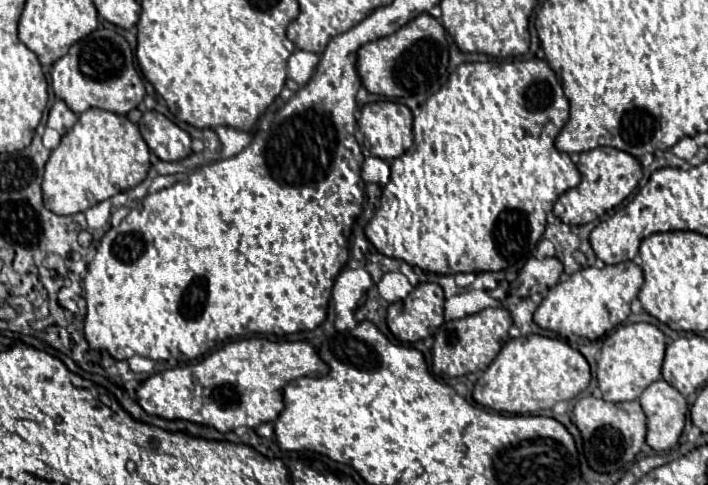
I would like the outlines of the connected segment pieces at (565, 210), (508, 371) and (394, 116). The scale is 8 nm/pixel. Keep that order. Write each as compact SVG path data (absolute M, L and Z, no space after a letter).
M596 147L592 151L580 153L578 169L582 173L580 185L566 191L562 197L558 197L554 205L554 215L568 225L584 225L602 217L606 211L620 205L636 189L638 181L642 179L640 161L630 153L614 147Z
M522 335L510 339L484 375L476 381L474 401L504 413L538 413L552 409L558 401L570 401L590 383L590 365L584 355L562 339L544 335Z
M393 101L368 103L360 110L358 127L368 140L370 153L396 159L412 145L412 111Z

